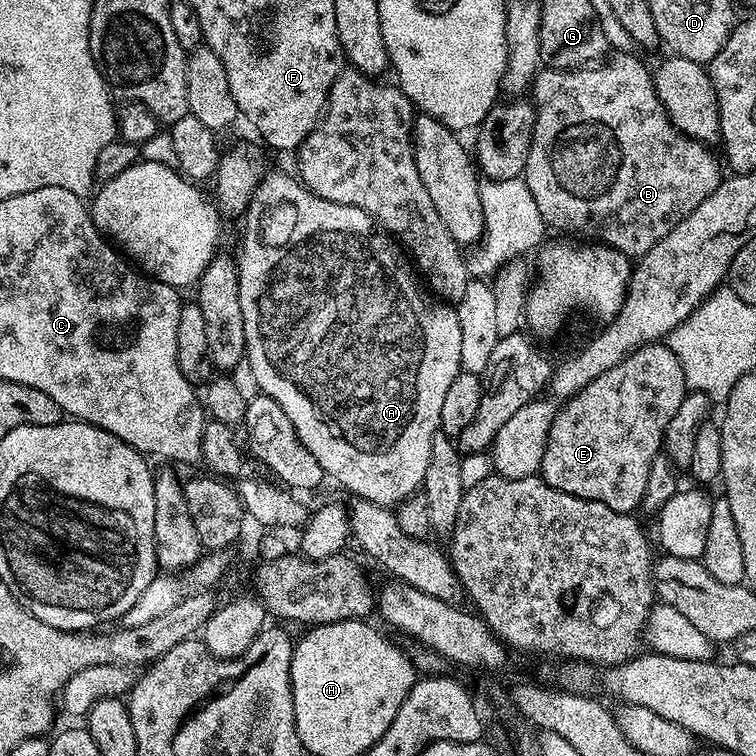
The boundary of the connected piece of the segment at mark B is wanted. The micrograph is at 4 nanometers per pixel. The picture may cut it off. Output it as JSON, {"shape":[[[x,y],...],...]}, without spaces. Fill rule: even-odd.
{"shape":[[[612,54],[595,66],[545,67],[537,72],[530,89],[536,117],[522,178],[549,229],[561,228],[561,233],[575,234],[639,258],[658,246],[690,210],[714,194],[722,173],[721,161],[718,156],[716,161],[709,145],[685,136],[672,125],[656,93],[653,73],[632,55]]]}

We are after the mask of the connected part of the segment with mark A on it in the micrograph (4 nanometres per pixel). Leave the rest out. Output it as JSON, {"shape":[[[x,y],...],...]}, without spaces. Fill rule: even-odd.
{"shape":[[[269,171],[252,195],[244,222],[238,271],[242,322],[246,334],[244,350],[247,369],[254,372],[261,393],[274,398],[274,402],[282,406],[282,414],[286,414],[294,430],[298,430],[302,446],[306,446],[306,450],[310,450],[310,454],[318,458],[318,466],[322,466],[325,477],[332,479],[333,476],[346,491],[353,492],[351,495],[361,500],[385,506],[403,504],[408,497],[421,491],[426,478],[430,442],[440,427],[442,401],[446,399],[450,382],[454,382],[456,375],[462,371],[462,326],[458,322],[455,307],[451,303],[433,298],[425,291],[413,265],[406,259],[397,241],[370,214],[366,214],[366,210],[358,210],[358,206],[342,206],[338,202],[330,202],[317,196],[309,188],[305,188],[295,175],[287,176],[284,172]]]}

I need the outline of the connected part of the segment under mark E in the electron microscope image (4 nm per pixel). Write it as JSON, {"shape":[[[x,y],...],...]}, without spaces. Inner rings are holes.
{"shape":[[[667,343],[647,344],[634,350],[625,360],[618,362],[618,366],[610,366],[610,370],[598,374],[594,382],[557,407],[546,438],[539,475],[550,486],[566,494],[602,502],[615,512],[635,513],[635,508],[639,509],[644,502],[650,466],[654,466],[654,458],[661,455],[666,426],[670,426],[670,418],[674,418],[688,393],[682,362],[678,362],[674,350],[670,350]]]}

